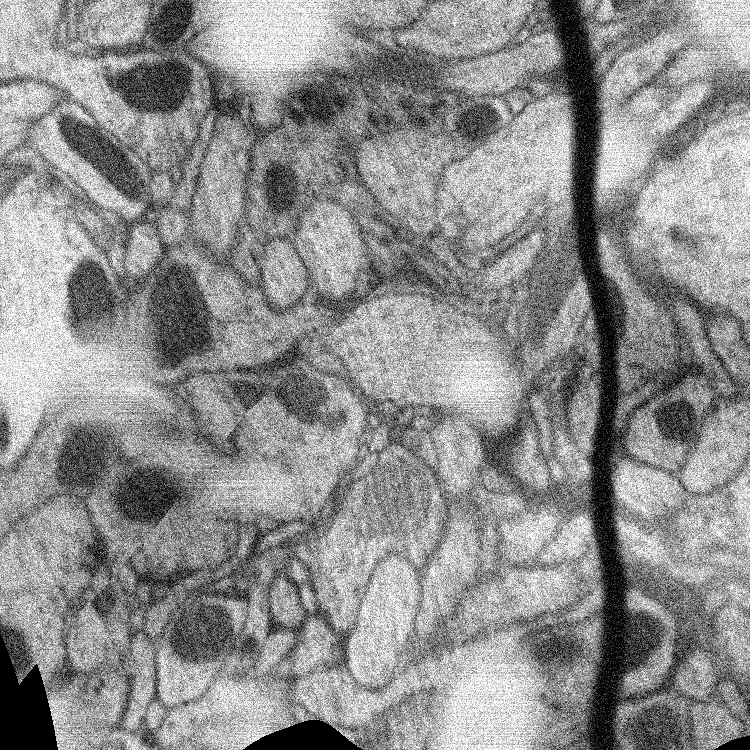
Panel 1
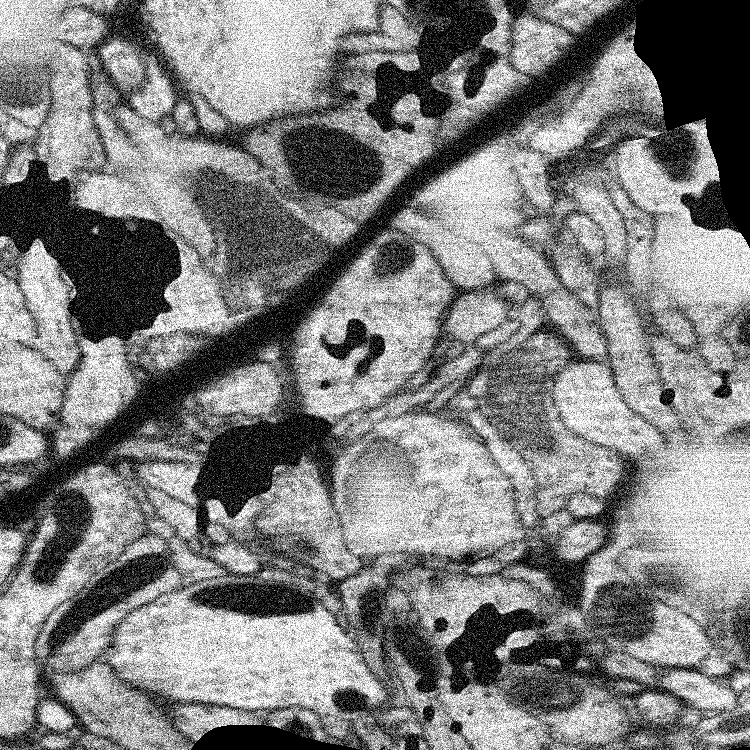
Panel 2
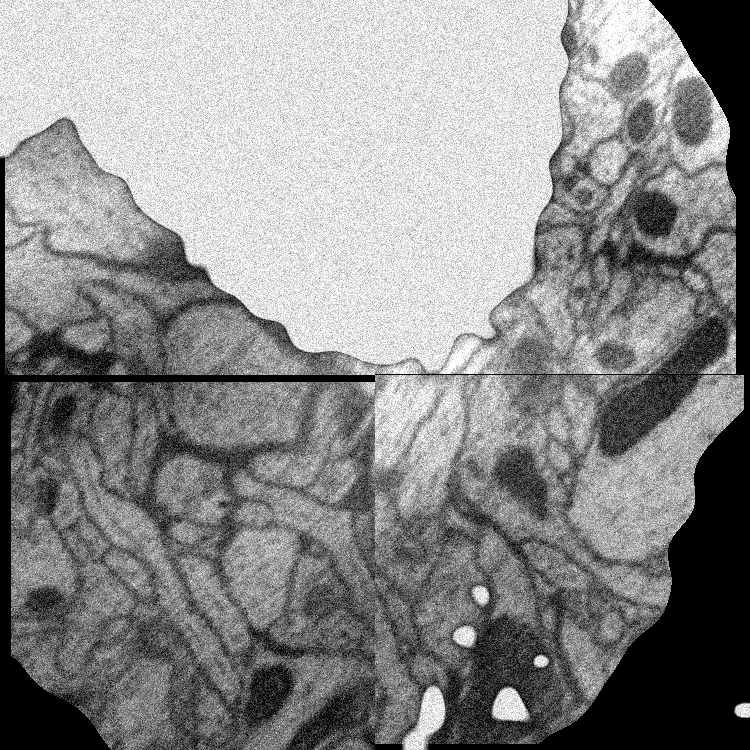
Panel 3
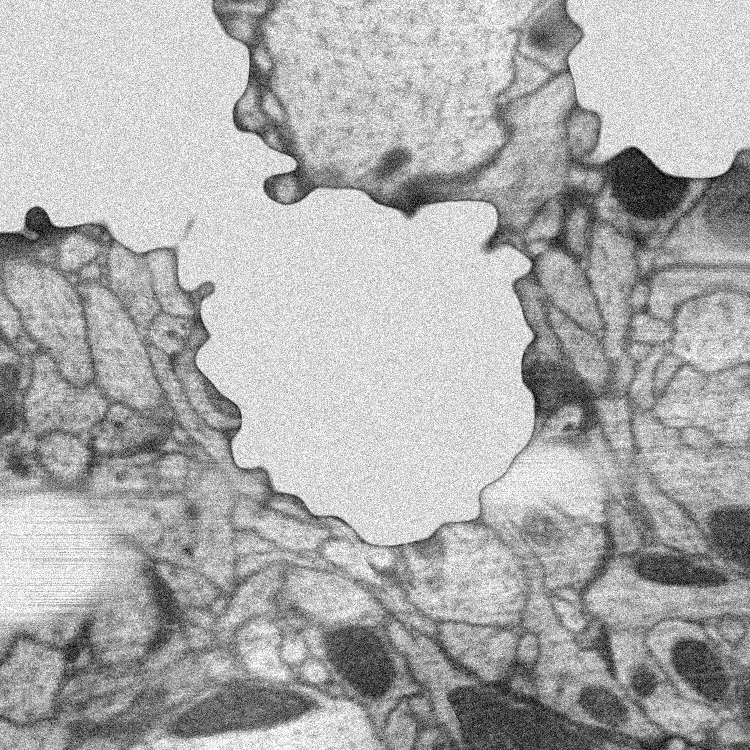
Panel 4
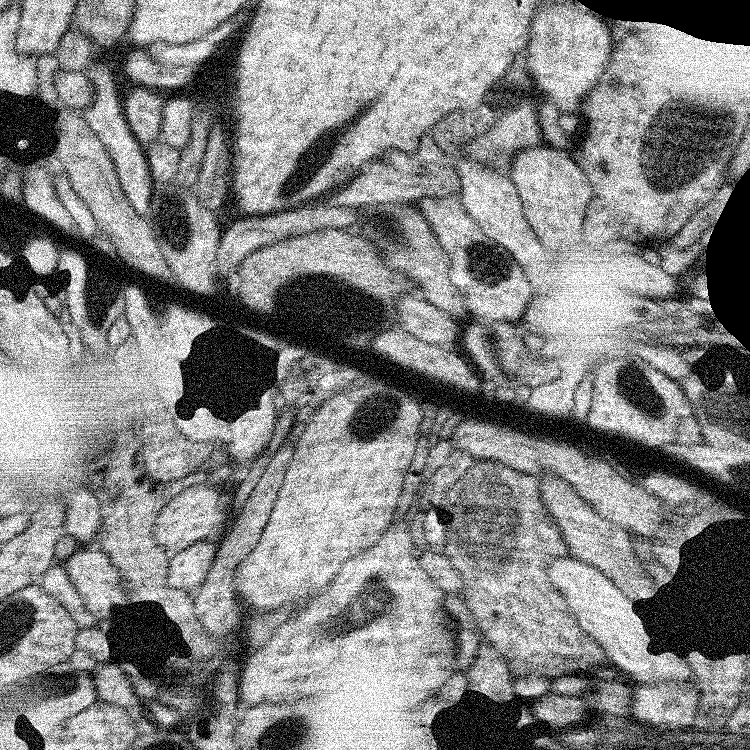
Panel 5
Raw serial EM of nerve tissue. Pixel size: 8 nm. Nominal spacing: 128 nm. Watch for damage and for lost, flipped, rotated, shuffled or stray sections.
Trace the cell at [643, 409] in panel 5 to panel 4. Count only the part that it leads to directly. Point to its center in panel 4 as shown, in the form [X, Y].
[722, 334]

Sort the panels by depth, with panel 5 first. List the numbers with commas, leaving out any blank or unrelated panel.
5, 1, 2, 4, 3

